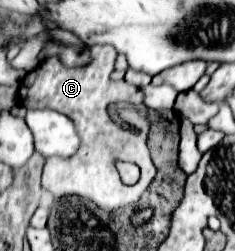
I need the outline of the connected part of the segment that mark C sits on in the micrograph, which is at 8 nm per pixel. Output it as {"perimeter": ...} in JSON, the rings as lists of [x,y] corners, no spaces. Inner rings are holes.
{"perimeter":[[[92,46],[92,64],[86,68],[66,68],[58,58],[44,60],[32,74],[28,74],[20,86],[20,102],[26,108],[50,108],[66,114],[80,136],[78,154],[70,158],[46,158],[42,186],[56,198],[66,194],[76,194],[92,200],[98,208],[112,212],[116,208],[136,204],[142,192],[152,182],[156,168],[150,160],[150,150],[146,146],[146,136],[136,130],[126,130],[110,120],[106,108],[114,102],[142,104],[142,90],[130,86],[128,82],[112,82],[110,74],[114,70],[118,52],[112,46]],[[114,160],[136,162],[140,166],[140,180],[134,186],[122,184]]]}

